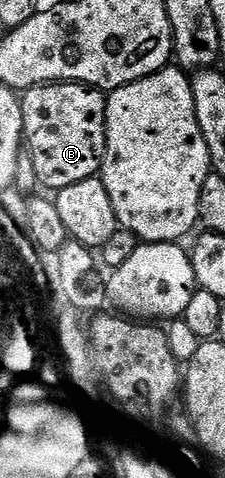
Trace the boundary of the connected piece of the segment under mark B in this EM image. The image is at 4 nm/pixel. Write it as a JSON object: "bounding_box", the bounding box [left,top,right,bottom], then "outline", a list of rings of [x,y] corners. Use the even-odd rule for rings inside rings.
{"bounding_box":[20,82,106,189],"outline":[[[50,82],[26,90],[20,101],[25,126],[23,143],[30,151],[42,188],[60,189],[100,172],[105,157],[106,92],[84,82]]]}

